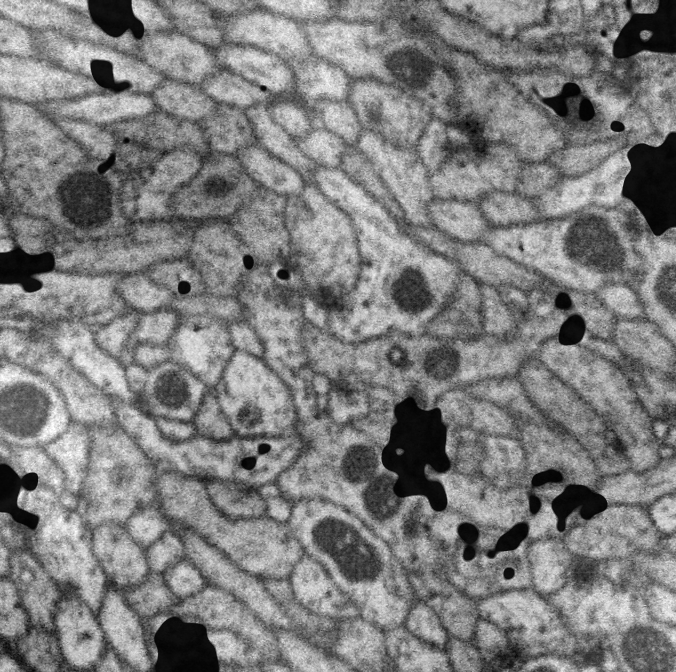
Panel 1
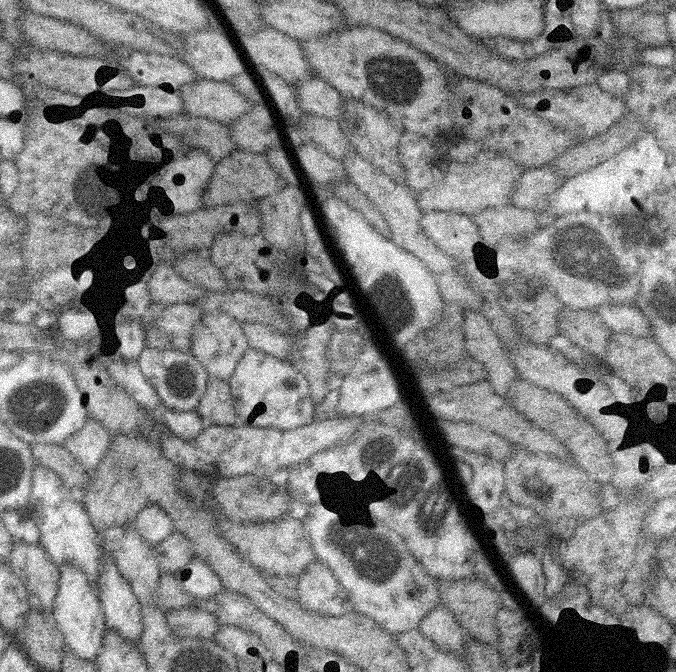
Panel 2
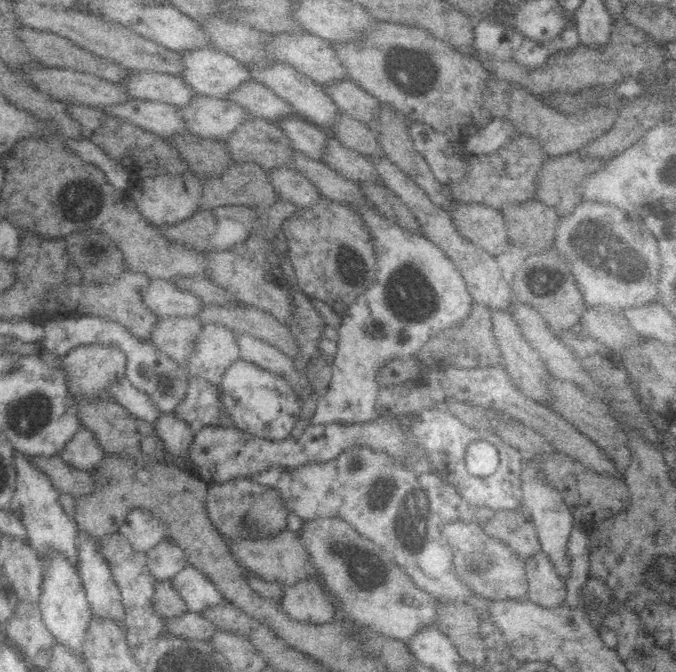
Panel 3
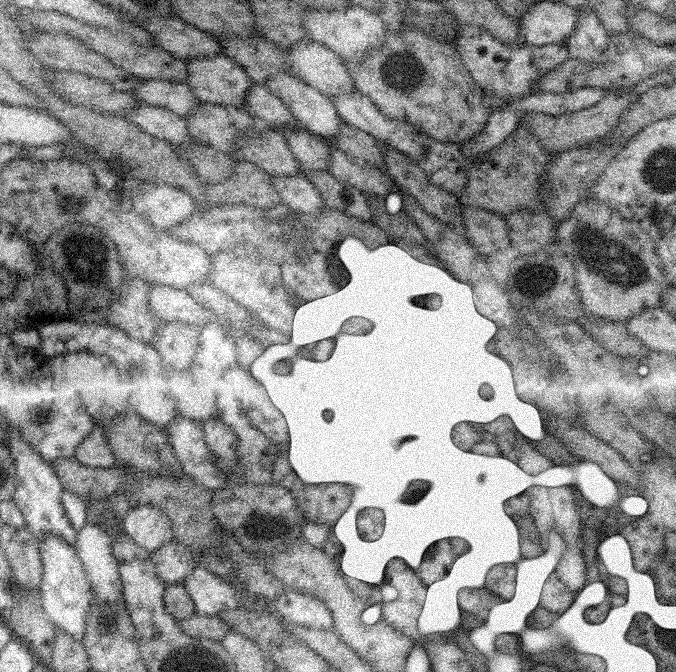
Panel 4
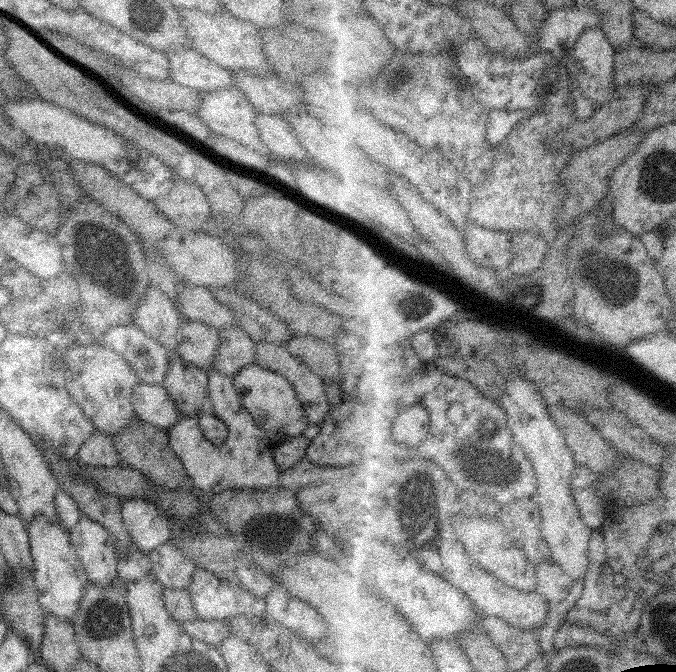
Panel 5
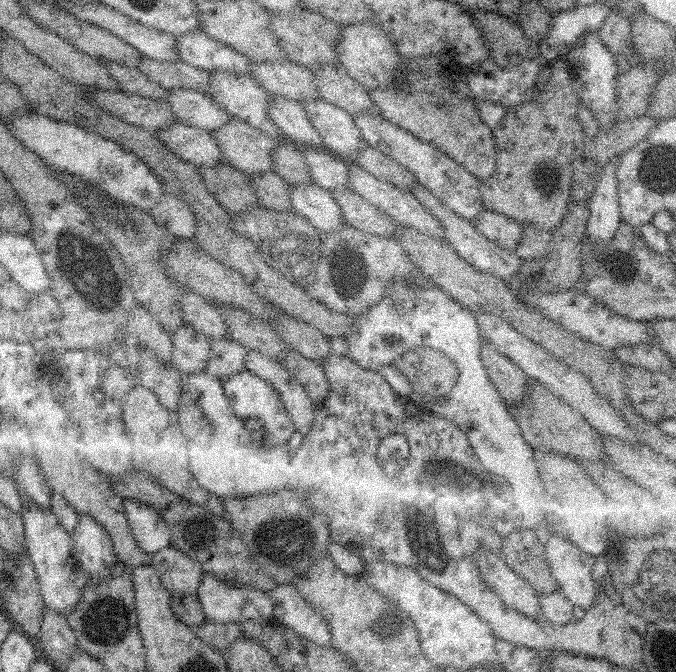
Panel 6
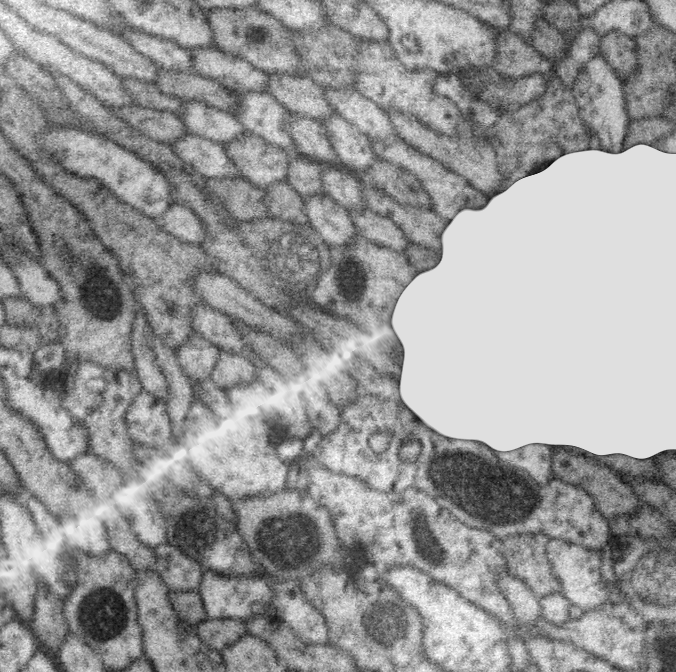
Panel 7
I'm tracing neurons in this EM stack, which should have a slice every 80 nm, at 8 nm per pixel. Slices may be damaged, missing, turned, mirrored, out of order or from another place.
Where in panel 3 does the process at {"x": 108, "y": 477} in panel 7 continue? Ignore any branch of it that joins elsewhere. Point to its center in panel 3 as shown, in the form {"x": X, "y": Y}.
{"x": 84, "y": 452}

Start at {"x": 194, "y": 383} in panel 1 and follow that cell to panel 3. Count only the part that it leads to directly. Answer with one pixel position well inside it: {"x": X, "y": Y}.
{"x": 147, "y": 369}

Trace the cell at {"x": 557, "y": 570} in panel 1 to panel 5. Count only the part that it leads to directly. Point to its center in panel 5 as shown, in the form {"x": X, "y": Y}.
{"x": 551, "y": 582}

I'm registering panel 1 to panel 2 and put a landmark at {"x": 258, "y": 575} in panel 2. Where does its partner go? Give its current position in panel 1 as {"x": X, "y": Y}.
{"x": 249, "y": 580}

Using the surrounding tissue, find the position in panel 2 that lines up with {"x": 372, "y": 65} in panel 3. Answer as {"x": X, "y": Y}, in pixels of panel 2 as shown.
{"x": 355, "y": 75}

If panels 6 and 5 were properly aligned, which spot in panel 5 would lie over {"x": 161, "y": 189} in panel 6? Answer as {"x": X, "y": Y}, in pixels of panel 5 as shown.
{"x": 180, "y": 182}

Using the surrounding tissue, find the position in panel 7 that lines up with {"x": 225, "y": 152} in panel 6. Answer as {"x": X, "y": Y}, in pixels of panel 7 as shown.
{"x": 227, "y": 158}

